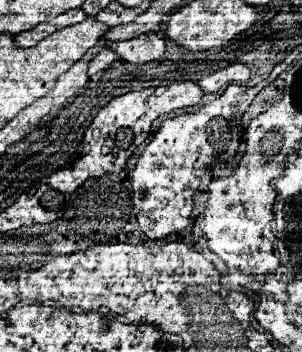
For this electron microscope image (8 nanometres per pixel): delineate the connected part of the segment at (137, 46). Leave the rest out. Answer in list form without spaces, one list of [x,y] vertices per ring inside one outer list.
[[[143,34],[135,40],[127,42],[109,42],[107,44],[113,52],[117,52],[125,62],[131,64],[147,64],[159,60],[165,52],[165,40],[159,34]]]

